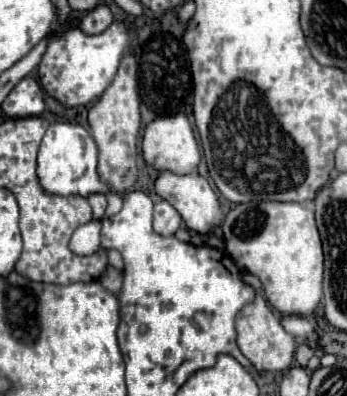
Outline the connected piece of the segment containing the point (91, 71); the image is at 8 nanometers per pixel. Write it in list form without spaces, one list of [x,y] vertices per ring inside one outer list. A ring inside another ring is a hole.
[[[113,21],[103,33],[87,35],[79,27],[67,29],[63,37],[49,43],[45,57],[39,63],[39,79],[43,89],[67,107],[87,105],[111,85],[119,63],[129,49],[129,29],[123,21]]]

